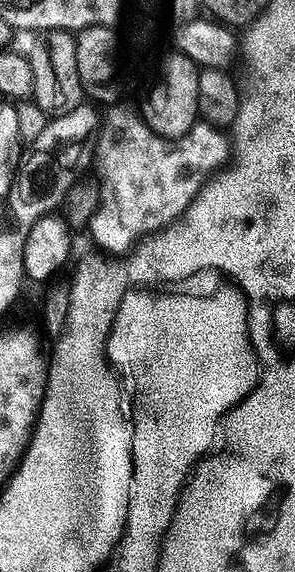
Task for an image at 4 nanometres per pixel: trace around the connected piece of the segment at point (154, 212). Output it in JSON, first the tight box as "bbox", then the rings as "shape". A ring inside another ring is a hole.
{"bbox":[89,106,229,254],"shape":[[[111,106],[111,108],[101,120],[101,127],[97,133],[97,139],[94,141],[95,144],[95,168],[99,173],[97,173],[97,179],[99,181],[99,209],[95,212],[95,217],[91,220],[89,225],[89,233],[100,244],[100,249],[103,249],[109,254],[126,254],[138,245],[139,241],[150,236],[153,232],[160,232],[161,229],[167,227],[167,225],[172,224],[175,220],[179,219],[183,215],[185,209],[188,208],[190,204],[195,201],[195,196],[203,188],[203,185],[211,179],[212,175],[224,167],[229,160],[229,140],[227,140],[220,129],[206,123],[199,122],[196,123],[195,127],[187,133],[186,136],[180,136],[177,140],[168,140],[165,136],[158,136],[154,130],[152,130],[149,125],[147,125],[146,120],[143,119],[142,115],[138,111],[130,112],[127,108],[115,108],[119,106]]]}

